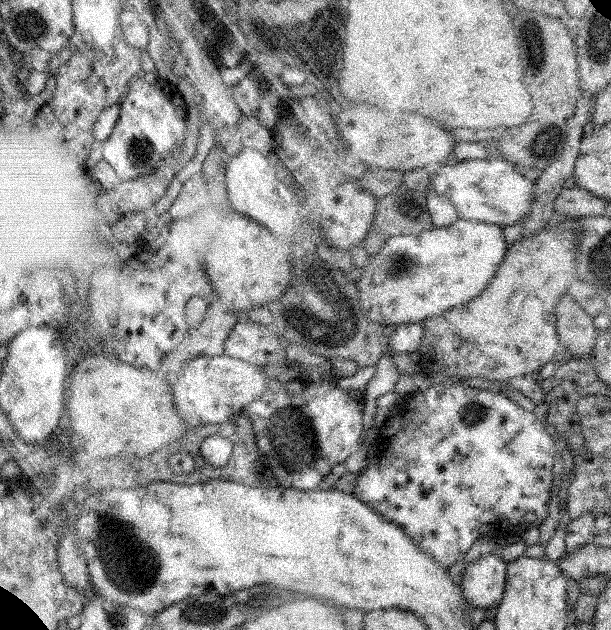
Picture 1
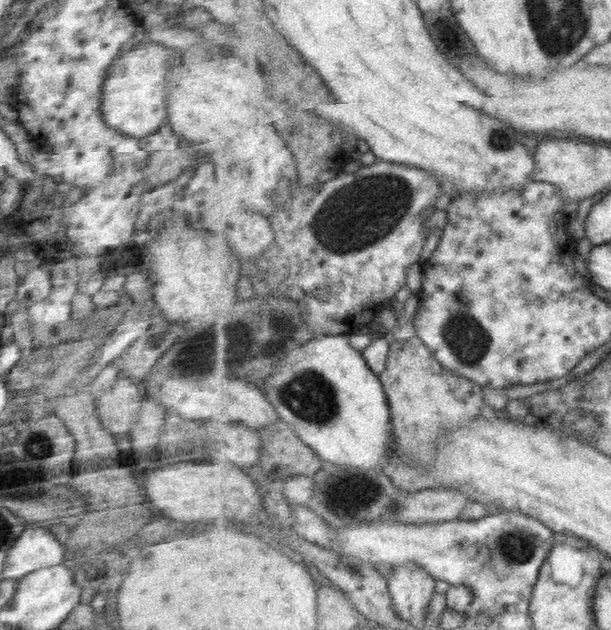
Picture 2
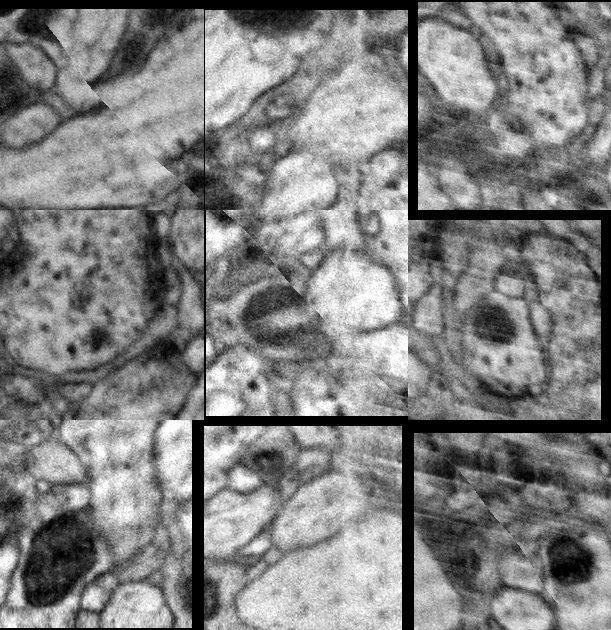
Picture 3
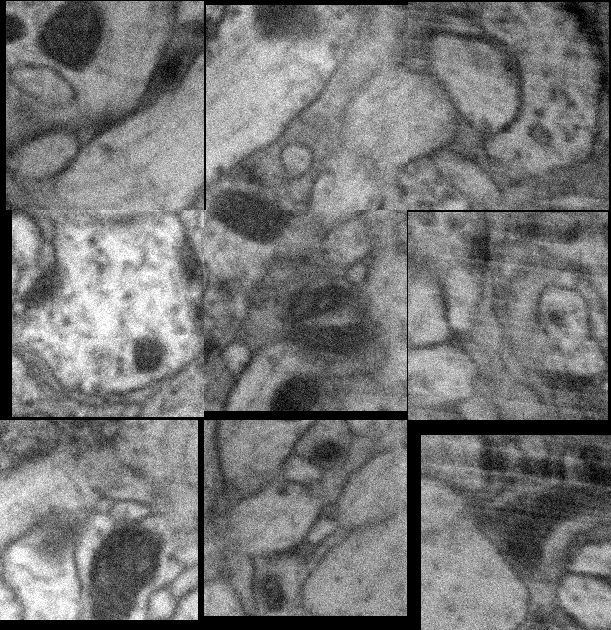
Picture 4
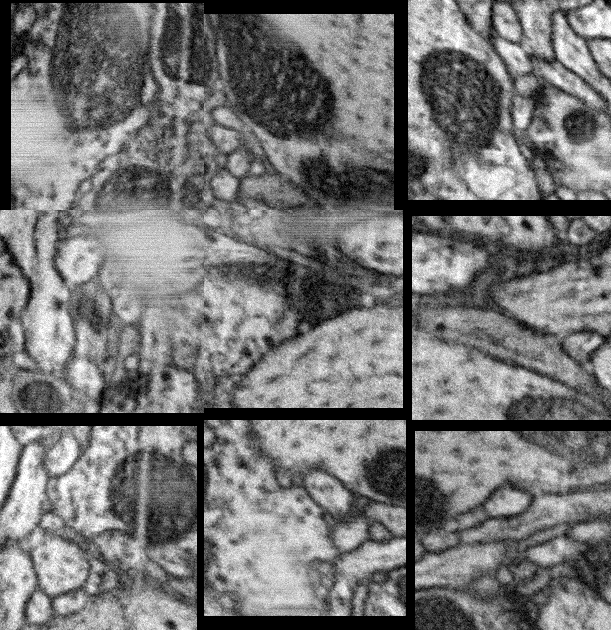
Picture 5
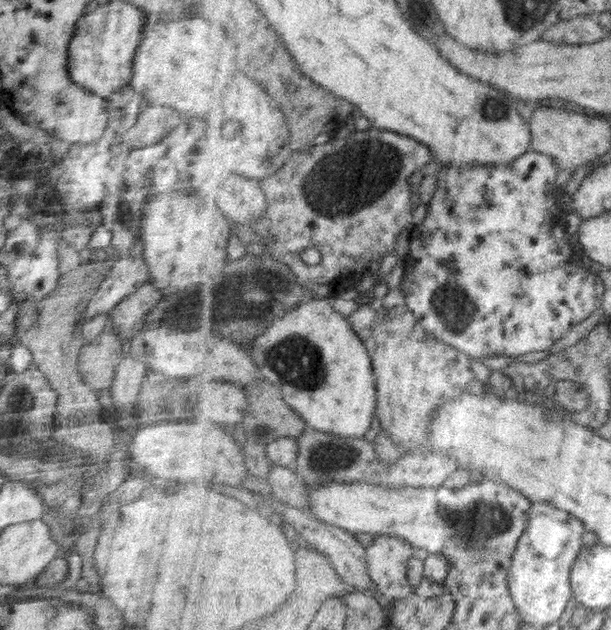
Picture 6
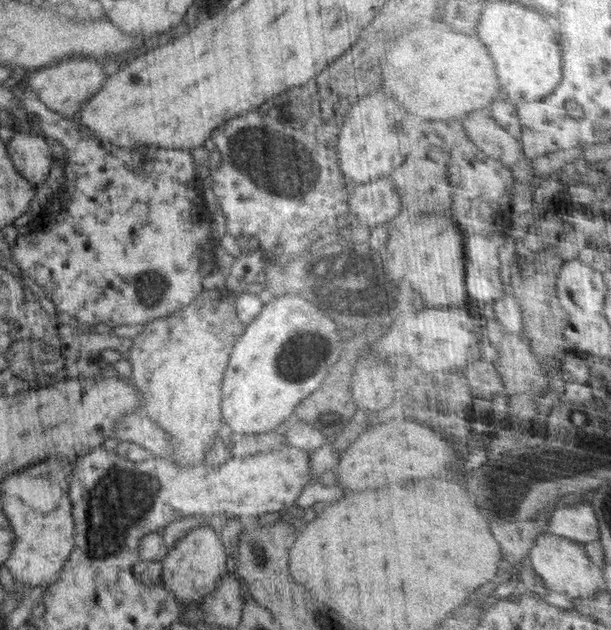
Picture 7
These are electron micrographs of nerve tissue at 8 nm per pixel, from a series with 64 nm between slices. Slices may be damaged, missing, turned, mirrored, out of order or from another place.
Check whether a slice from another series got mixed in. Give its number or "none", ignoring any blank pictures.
5

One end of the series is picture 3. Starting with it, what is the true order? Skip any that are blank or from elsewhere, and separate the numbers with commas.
3, 1, 4, 7, 6, 2

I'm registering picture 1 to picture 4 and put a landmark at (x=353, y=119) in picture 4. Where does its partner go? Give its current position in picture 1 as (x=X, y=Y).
(x=148, y=441)

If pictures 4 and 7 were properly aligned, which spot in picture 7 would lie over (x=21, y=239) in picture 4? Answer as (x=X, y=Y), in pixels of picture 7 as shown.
(x=33, y=163)

